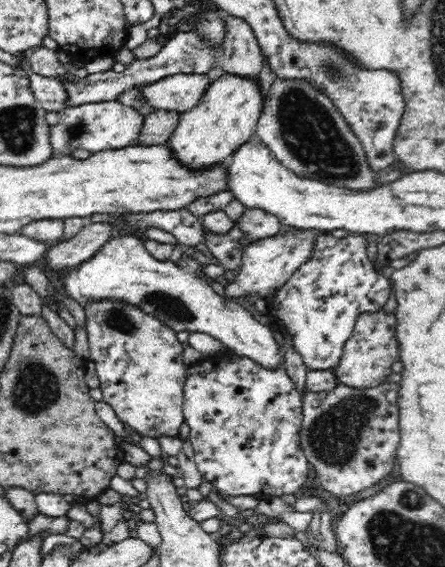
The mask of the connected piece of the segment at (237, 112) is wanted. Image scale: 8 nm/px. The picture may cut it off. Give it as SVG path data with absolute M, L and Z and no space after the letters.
M225 74L225 76L213 81L213 84L207 88L205 96L201 98L201 102L195 108L180 114L179 124L177 124L176 130L166 145L174 153L175 159L185 169L191 169L191 171L195 172L209 170L214 166L227 162L231 155L249 141L251 135L256 132L263 106L264 99L261 97L259 84L256 80Z

